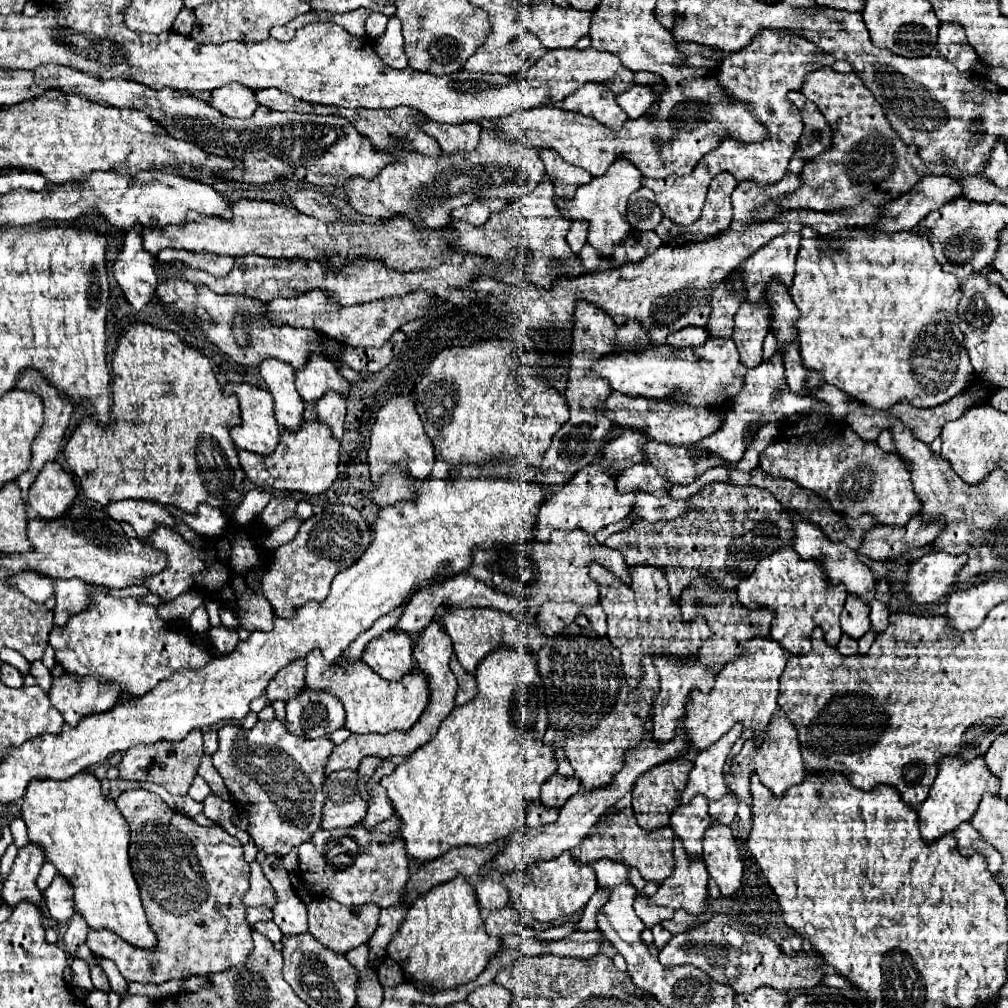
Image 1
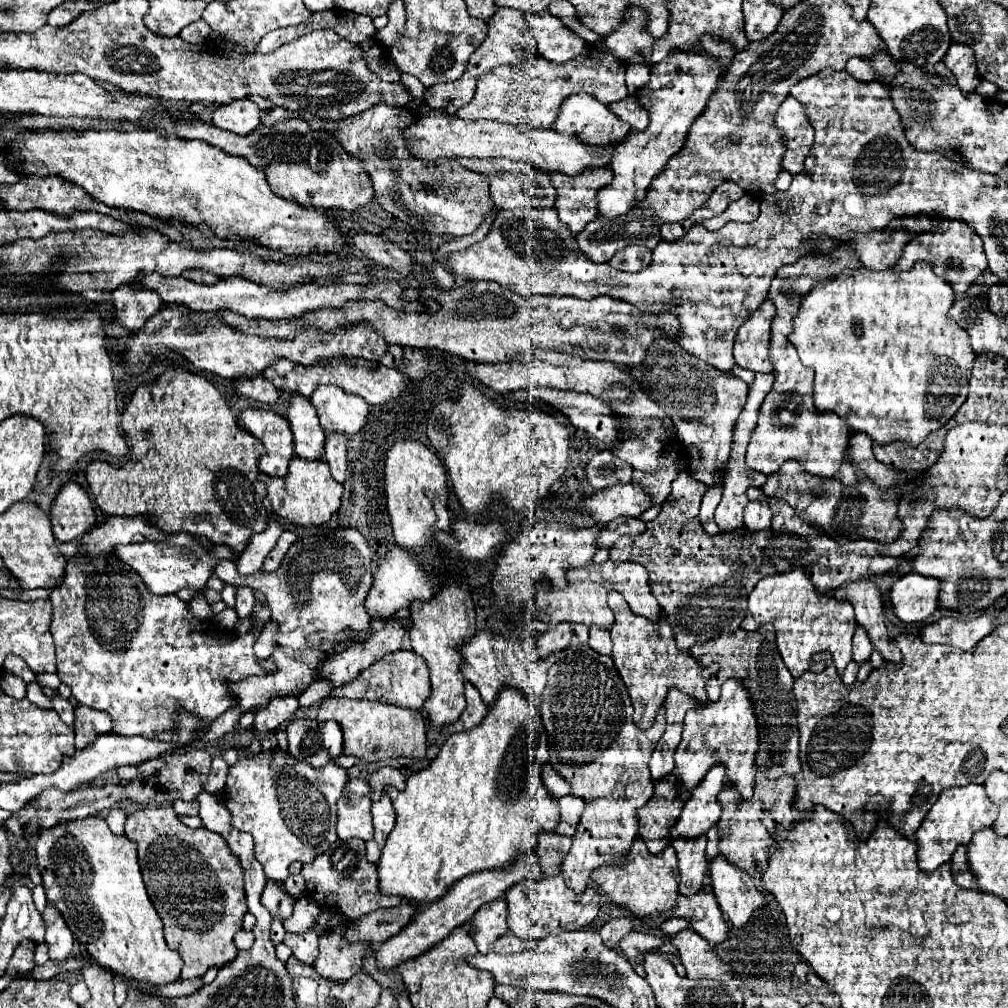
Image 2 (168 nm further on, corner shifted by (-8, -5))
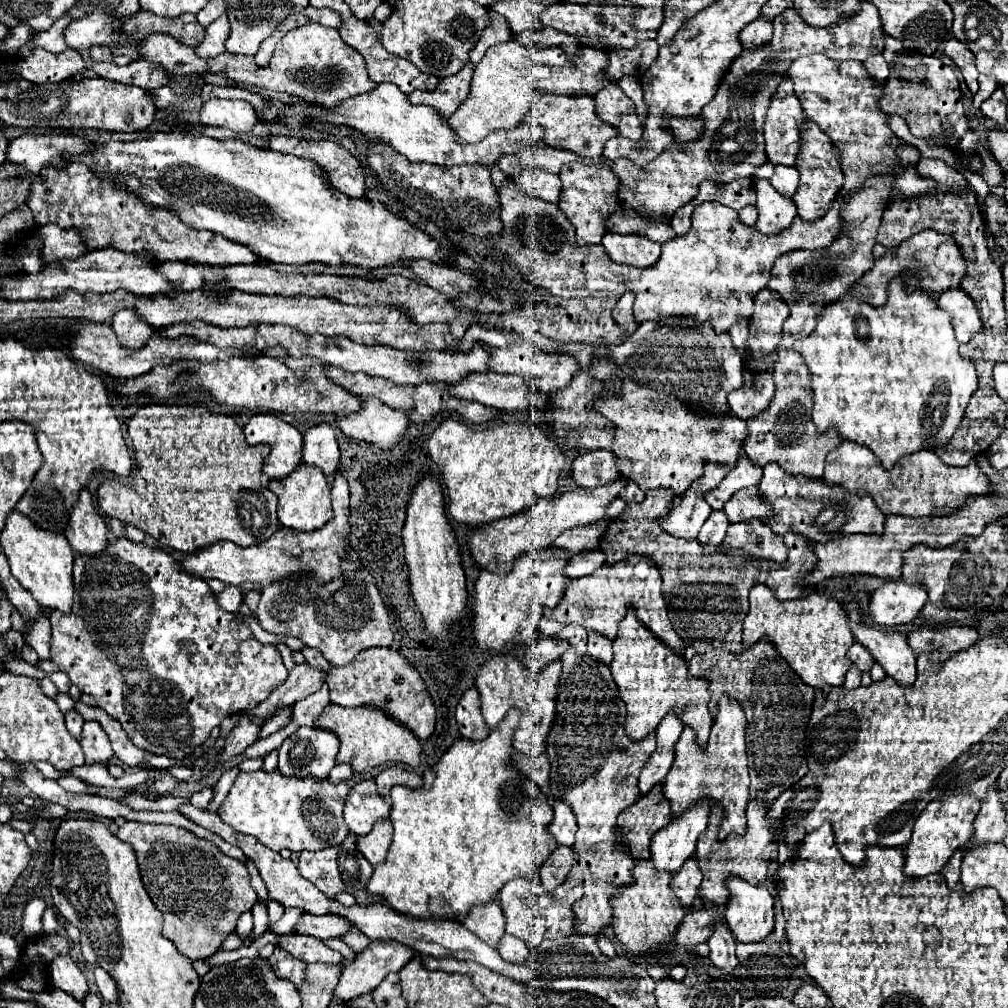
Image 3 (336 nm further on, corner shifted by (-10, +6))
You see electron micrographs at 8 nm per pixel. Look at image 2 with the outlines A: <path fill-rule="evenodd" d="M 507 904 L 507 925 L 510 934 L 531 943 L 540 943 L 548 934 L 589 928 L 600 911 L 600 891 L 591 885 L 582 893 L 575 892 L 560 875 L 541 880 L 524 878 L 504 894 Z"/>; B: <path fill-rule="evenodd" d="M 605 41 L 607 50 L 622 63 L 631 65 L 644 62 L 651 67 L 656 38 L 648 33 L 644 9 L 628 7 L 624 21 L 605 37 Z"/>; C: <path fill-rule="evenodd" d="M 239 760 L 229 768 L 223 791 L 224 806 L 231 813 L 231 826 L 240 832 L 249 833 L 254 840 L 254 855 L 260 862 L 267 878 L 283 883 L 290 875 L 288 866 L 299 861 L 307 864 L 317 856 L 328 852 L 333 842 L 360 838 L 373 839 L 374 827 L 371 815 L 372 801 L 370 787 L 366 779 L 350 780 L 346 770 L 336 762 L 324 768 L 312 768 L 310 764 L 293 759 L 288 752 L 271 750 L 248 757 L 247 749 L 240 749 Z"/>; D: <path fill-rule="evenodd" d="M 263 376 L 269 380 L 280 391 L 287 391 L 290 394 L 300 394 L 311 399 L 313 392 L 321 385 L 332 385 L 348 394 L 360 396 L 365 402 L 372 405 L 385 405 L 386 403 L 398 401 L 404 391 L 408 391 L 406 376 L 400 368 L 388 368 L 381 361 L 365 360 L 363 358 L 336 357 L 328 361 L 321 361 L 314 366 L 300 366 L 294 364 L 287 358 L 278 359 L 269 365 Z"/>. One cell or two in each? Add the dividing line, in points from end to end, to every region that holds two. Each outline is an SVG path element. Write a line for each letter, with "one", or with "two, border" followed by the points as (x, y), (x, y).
A: one
B: one
C: two, border (349, 779), (336, 802), (335, 829), (338, 838)
D: one

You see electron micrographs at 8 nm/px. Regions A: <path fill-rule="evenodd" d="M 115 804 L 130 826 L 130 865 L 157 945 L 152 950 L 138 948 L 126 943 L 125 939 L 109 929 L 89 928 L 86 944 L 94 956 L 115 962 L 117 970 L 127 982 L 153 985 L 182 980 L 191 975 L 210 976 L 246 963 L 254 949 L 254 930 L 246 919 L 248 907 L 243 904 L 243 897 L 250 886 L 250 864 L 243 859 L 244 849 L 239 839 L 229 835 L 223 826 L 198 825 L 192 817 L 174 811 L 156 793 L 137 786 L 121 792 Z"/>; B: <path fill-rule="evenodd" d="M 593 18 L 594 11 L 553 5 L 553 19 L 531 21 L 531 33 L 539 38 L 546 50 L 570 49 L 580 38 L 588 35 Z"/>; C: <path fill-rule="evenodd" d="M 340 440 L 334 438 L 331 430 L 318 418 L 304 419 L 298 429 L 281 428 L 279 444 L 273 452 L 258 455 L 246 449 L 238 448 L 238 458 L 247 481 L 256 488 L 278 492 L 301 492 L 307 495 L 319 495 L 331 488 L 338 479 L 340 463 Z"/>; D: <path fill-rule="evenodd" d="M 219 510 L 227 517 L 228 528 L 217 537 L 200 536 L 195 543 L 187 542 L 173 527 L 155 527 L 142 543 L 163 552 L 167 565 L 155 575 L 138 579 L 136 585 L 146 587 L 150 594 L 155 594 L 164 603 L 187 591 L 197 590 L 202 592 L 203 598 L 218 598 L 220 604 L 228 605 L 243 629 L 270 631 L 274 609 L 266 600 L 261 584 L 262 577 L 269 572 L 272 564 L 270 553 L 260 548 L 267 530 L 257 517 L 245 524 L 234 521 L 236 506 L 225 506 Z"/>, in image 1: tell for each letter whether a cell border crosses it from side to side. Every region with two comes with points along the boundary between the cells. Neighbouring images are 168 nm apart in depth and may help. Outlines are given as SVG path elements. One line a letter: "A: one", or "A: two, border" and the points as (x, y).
A: one
B: one
C: one
D: one

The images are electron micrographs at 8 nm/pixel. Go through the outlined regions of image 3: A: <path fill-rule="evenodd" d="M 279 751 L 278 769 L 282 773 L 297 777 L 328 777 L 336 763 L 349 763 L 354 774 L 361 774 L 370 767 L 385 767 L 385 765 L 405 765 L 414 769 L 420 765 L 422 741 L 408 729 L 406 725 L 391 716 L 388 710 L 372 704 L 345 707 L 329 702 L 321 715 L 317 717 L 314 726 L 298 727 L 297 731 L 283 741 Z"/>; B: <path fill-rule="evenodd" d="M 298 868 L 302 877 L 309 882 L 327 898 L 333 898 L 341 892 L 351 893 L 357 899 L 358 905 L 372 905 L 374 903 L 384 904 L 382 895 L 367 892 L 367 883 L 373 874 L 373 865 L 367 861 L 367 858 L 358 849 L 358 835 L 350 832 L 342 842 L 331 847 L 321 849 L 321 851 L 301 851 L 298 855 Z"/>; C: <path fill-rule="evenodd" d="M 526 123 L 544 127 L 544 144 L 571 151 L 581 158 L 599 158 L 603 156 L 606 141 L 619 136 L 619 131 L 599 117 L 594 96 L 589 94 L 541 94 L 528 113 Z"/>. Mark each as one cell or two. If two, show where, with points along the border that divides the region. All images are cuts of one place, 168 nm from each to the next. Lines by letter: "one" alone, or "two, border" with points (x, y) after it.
A: two, border (314, 726), (327, 728), (338, 738), (339, 746), (335, 758), (336, 762)
B: one
C: one

